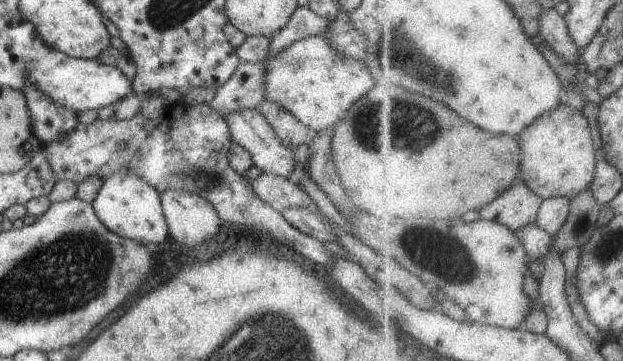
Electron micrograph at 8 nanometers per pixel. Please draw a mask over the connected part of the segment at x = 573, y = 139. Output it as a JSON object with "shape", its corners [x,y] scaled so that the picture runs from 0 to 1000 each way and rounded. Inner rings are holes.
{"shape":[[[902,285],[894,305],[862,330],[841,368],[838,485],[854,529],[873,551],[925,548],[952,518],[960,485],[963,407],[950,374],[947,330],[928,296]]]}

